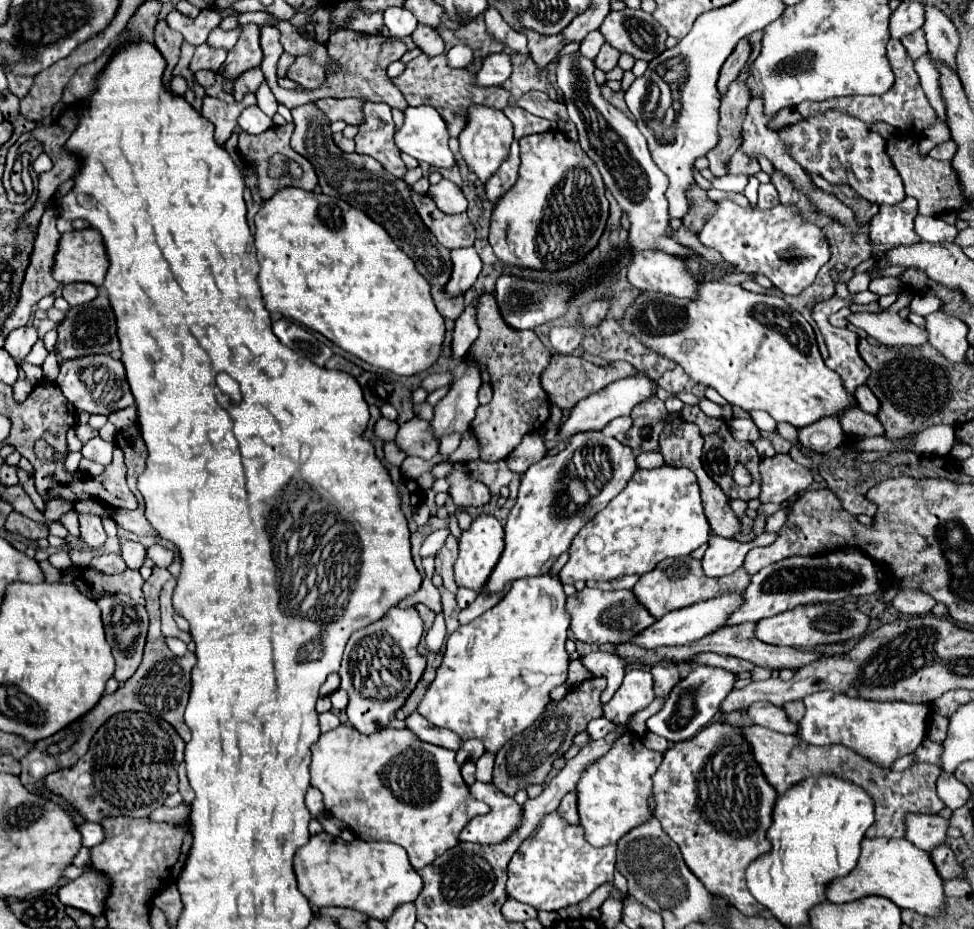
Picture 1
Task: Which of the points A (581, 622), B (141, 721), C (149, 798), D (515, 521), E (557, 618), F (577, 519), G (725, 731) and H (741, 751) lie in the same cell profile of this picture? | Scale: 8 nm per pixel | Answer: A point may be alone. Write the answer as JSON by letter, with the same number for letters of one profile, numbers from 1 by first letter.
{"A":1,"B":2,"C":2,"D":3,"E":4,"F":3,"G":5,"H":5}

